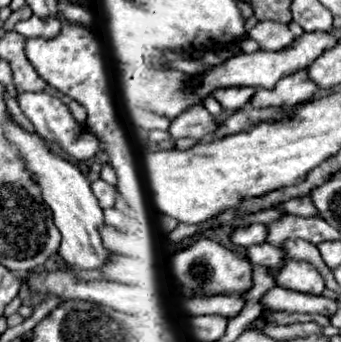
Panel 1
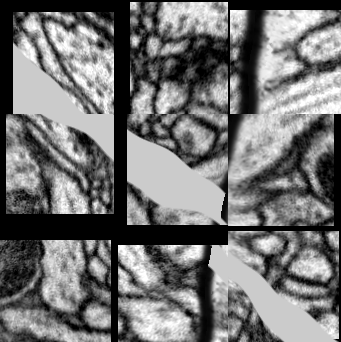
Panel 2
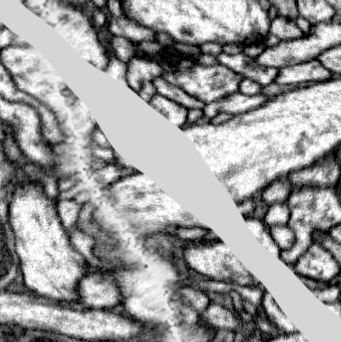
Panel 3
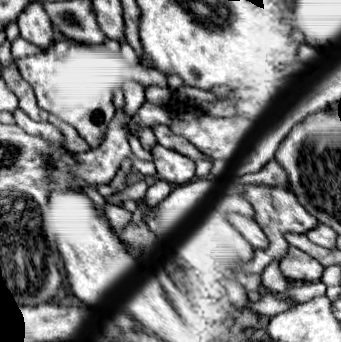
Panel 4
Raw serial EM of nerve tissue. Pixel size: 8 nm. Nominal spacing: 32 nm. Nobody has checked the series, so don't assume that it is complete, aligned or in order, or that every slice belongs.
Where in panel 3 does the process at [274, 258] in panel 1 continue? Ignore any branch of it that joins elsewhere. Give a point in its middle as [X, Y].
[283, 237]

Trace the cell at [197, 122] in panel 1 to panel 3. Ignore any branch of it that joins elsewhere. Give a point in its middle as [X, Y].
[238, 103]

